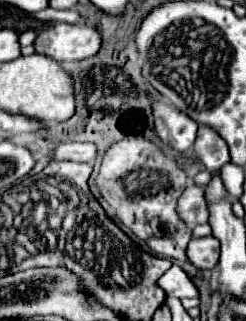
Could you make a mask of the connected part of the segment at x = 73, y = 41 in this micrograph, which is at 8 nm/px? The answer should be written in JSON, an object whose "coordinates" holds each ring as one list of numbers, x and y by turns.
{"coordinates":[[54,23,50,29,40,31,36,39,36,51,50,55,58,61,82,61,100,51,102,39,98,29,88,25]]}

